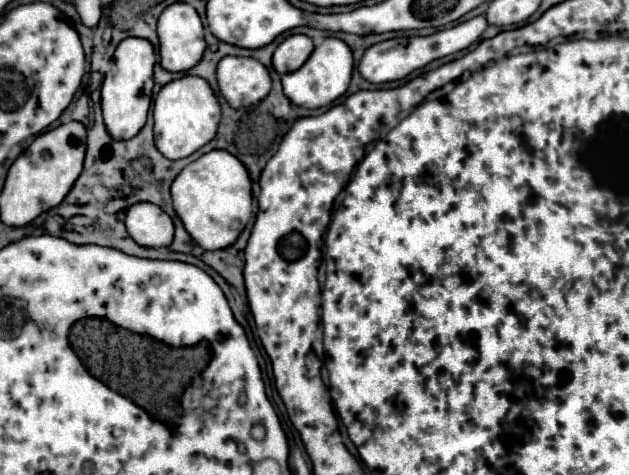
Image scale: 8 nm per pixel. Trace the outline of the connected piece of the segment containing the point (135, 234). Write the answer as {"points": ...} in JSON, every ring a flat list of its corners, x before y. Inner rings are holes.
{"points":[[136,203,126,211,130,237,142,247,170,247,174,237,172,219,154,203]]}

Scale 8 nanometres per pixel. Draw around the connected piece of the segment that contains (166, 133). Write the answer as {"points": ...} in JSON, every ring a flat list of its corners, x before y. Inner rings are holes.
{"points":[[186,75,162,87,154,99,154,139,158,151,168,159,182,159,214,139,222,111,206,79]]}

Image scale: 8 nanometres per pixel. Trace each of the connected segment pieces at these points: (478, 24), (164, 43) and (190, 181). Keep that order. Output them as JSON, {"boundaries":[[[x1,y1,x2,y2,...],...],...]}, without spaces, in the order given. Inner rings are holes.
{"boundaries":[[[478,15,478,17,472,17,464,23,454,25,450,29,442,29,442,31,436,31,436,33,426,35,426,37,394,37,394,39,376,43,376,45,366,49,358,71,370,83,390,83,390,81,404,79,414,69,420,69,434,59,440,59,444,55,450,55,450,53,456,53,456,51,470,47,474,41,480,39,480,35,486,31,486,27,488,27,486,17]],[[174,3,166,7,158,19,158,37,160,37,160,63,168,71,188,71,194,67,206,49,204,25,196,9,188,3]],[[210,151,186,165,172,183,174,211,202,249,230,247,252,215,252,189,246,167,228,151]]]}

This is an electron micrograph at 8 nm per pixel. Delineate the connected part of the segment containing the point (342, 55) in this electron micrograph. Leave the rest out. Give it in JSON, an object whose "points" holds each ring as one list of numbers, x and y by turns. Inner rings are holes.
{"points":[[328,37,324,39,314,53,308,57,308,61,292,73,286,73,282,77,282,85,284,85,284,93,288,95,288,99,296,105,302,107,326,107,330,105,334,99,338,99,340,95,346,93,348,85,350,85,350,75,352,75,352,67,354,67,354,59,352,59,352,51,350,47,336,37]]}

